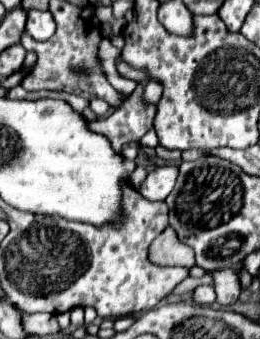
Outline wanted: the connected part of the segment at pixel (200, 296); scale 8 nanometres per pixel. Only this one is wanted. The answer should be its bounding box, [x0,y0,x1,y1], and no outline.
[193,288,215,306]

